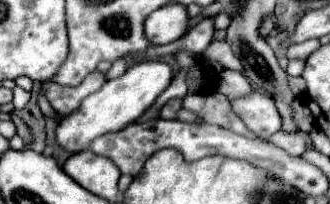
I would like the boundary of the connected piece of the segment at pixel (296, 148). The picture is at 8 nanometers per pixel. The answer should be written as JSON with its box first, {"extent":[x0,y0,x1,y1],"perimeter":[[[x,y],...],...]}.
{"extent":[270,130,310,156],"perimeter":[[[282,130],[276,132],[270,142],[280,146],[284,152],[292,156],[302,156],[306,150],[310,150],[310,136],[306,132],[300,132],[298,136],[286,136]]]}

